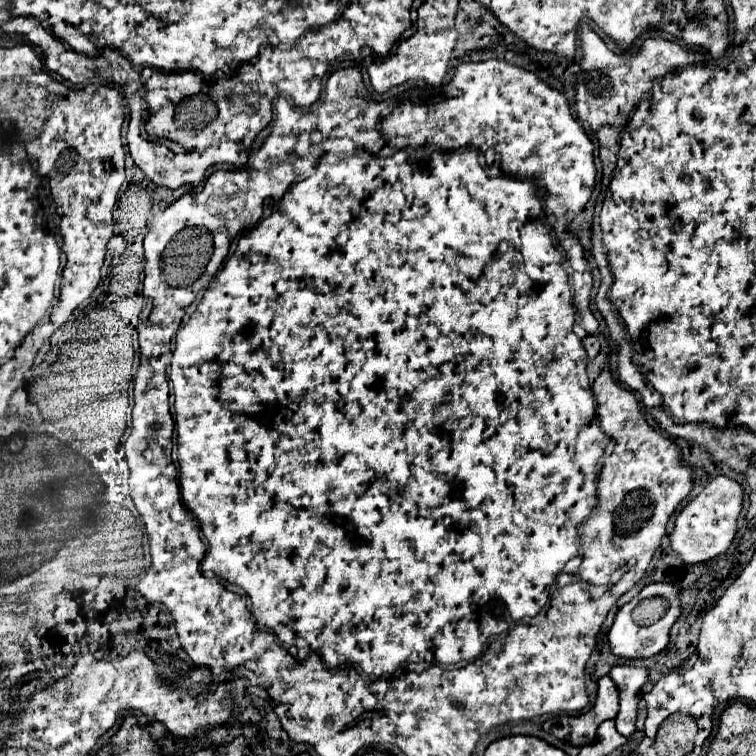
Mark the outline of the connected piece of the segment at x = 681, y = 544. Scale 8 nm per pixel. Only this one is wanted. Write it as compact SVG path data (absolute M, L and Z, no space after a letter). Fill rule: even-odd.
M715 477L695 499L691 499L675 521L671 549L685 563L701 563L725 553L737 533L737 517L743 509L743 487L735 479Z

